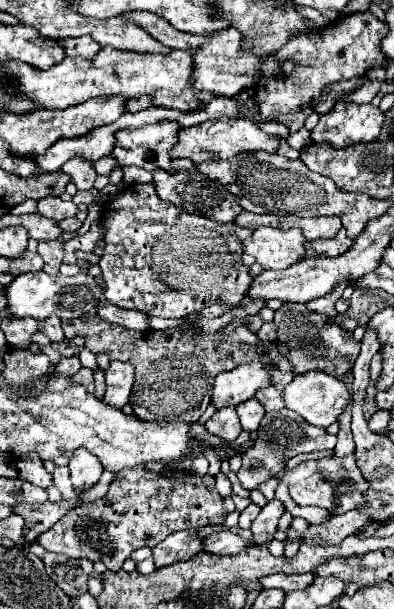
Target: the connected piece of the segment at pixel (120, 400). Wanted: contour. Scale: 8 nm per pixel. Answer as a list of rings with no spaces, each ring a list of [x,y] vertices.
[[[110,360],[108,370],[104,370],[104,378],[106,378],[104,402],[108,402],[114,408],[126,406],[134,384],[134,366],[128,362]]]

